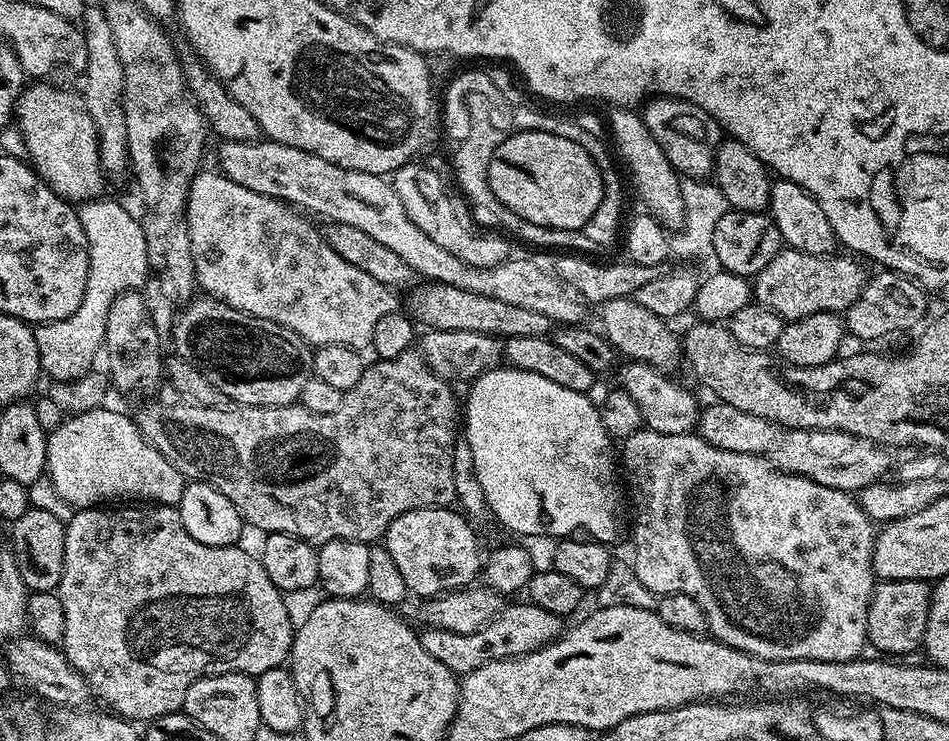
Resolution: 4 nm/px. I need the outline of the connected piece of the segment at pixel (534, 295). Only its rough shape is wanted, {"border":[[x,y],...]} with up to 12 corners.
{"border":[[269,140],[221,141],[221,173],[356,226],[431,283],[579,324],[586,304],[530,258],[470,266],[382,176]]}

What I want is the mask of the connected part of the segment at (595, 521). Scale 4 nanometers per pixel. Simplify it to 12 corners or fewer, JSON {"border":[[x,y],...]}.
{"border":[[493,366],[462,424],[520,536],[625,535],[592,396]]}

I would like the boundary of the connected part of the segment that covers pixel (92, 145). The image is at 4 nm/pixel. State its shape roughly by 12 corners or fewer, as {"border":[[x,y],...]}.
{"border":[[31,83],[14,118],[32,167],[69,202],[105,195],[79,91]]}

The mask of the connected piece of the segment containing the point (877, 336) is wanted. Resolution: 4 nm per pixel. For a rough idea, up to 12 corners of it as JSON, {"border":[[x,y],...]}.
{"border":[[880,270],[842,316],[860,340],[925,319],[929,297],[909,276]]}

